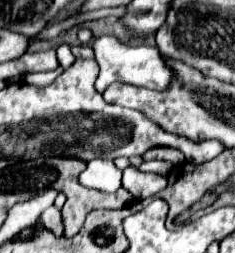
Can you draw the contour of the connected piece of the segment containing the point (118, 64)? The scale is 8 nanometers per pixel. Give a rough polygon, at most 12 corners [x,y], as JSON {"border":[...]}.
{"border":[[93,41],[103,93],[113,81],[165,91],[175,71],[153,45]]}

